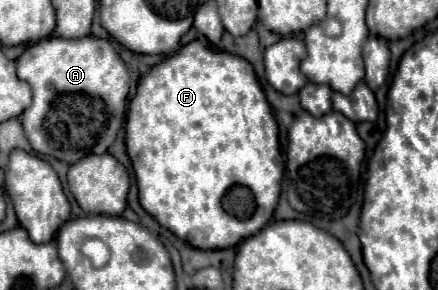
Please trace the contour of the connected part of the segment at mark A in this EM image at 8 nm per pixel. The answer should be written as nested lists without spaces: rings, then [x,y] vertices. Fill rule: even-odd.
[[[50,36],[36,44],[30,44],[24,54],[16,60],[16,66],[18,78],[26,80],[32,88],[32,104],[24,110],[20,122],[36,152],[74,164],[84,156],[104,154],[108,150],[108,146],[114,142],[118,130],[124,124],[130,82],[126,64],[108,40],[94,36],[86,36],[84,40],[60,40],[58,36]]]

